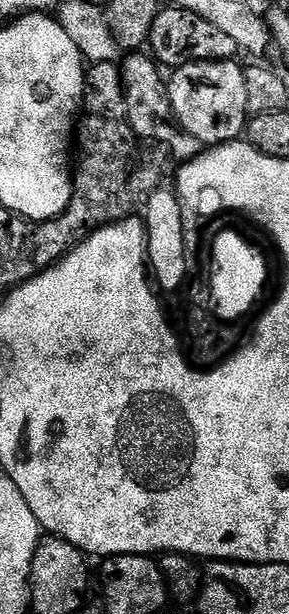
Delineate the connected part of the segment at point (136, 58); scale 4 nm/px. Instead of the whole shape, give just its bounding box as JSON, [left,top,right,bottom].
[121,51,200,163]

